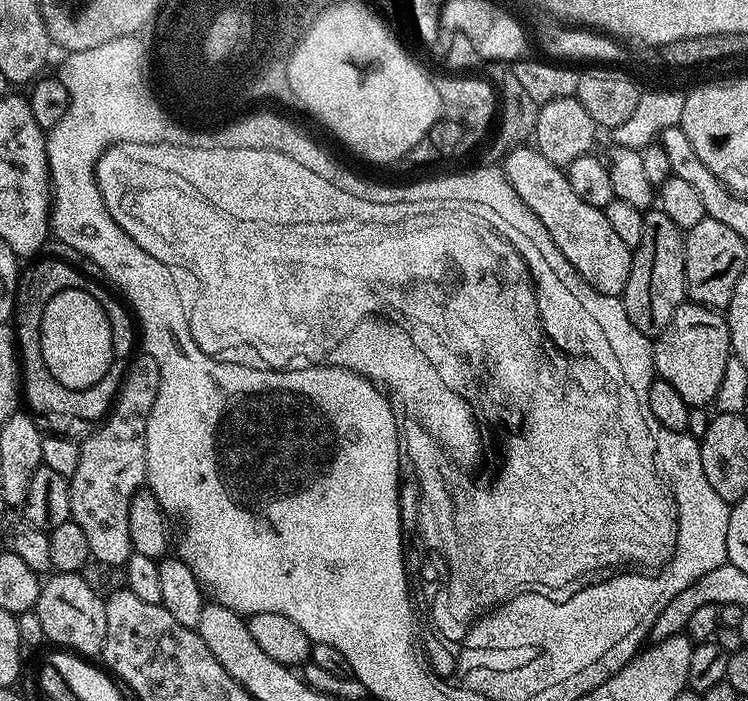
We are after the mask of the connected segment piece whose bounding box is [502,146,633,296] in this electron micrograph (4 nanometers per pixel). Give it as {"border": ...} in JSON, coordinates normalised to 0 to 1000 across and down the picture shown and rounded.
{"border":[[[714,208],[684,213],[671,228],[671,244],[679,264],[693,277],[693,282],[698,282],[698,288],[705,297],[722,312],[725,322],[730,322],[735,340],[741,340],[749,365],[757,375],[767,379],[770,389],[794,414],[811,422],[829,422],[842,397],[846,355],[840,354],[837,345],[832,345],[832,340],[826,340],[826,332],[816,322],[816,317],[810,317],[806,297],[795,297],[778,288],[778,282],[773,282],[773,277],[767,277],[767,271],[762,267],[755,241],[750,235],[731,228]]]}

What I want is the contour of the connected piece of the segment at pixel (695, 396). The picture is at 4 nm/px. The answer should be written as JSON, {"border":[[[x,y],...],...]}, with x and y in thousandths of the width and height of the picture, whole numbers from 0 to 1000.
{"border":[[[916,431],[908,442],[896,454],[890,471],[874,485],[874,516],[877,518],[877,535],[889,542],[906,556],[914,572],[926,582],[940,582],[951,578],[951,571],[963,559],[968,548],[968,535],[973,531],[973,514],[976,515],[976,498],[979,484],[973,479],[972,455],[961,444],[941,439],[936,434]]]}

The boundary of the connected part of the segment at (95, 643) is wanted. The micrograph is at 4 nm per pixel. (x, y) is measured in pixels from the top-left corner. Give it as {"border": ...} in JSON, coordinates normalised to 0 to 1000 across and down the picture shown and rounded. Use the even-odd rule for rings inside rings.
{"border":[[[100,816],[70,819],[63,826],[57,829],[53,850],[45,866],[51,876],[51,887],[56,887],[60,914],[71,913],[75,917],[72,920],[95,927],[112,939],[132,937],[142,910],[140,852],[120,842],[111,820]]]}

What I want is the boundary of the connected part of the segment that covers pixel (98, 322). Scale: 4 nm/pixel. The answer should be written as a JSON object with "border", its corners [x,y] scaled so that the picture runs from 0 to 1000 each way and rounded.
{"border":[[[112,412],[86,414],[61,431],[53,461],[53,492],[61,528],[90,553],[122,556],[150,525],[150,458],[136,442],[134,424]]]}

